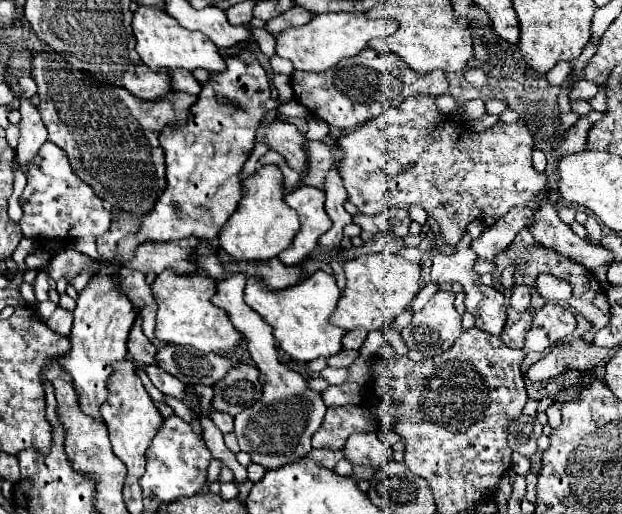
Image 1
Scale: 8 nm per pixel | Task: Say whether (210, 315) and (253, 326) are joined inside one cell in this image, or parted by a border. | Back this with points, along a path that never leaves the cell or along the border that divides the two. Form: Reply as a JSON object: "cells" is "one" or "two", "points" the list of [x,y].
{"cells":"two","points":[[217,280],[216,294],[212,297],[211,302],[215,306],[227,311],[235,328],[244,336],[244,344]]}

